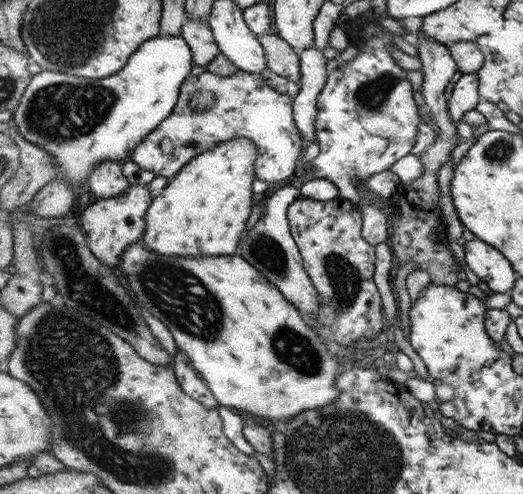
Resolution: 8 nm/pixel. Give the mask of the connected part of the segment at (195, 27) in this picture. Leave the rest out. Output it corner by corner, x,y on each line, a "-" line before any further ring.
187,20
182,26
183,40
189,44
193,52
193,60
197,66
207,66
219,54
220,50
213,36
209,22

